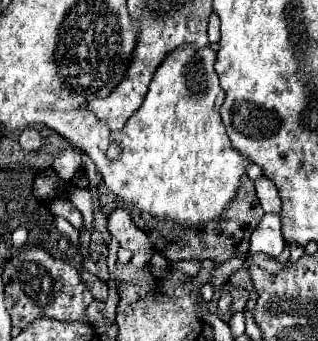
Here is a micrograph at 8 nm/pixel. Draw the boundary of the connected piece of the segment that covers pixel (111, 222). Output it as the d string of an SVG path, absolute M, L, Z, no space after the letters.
M114 210L108 216L108 232L112 234L112 238L118 240L118 244L122 248L128 248L132 252L136 250L154 250L150 240L146 238L146 232L142 232L140 228L134 226L134 222L130 220L130 214L126 210Z

